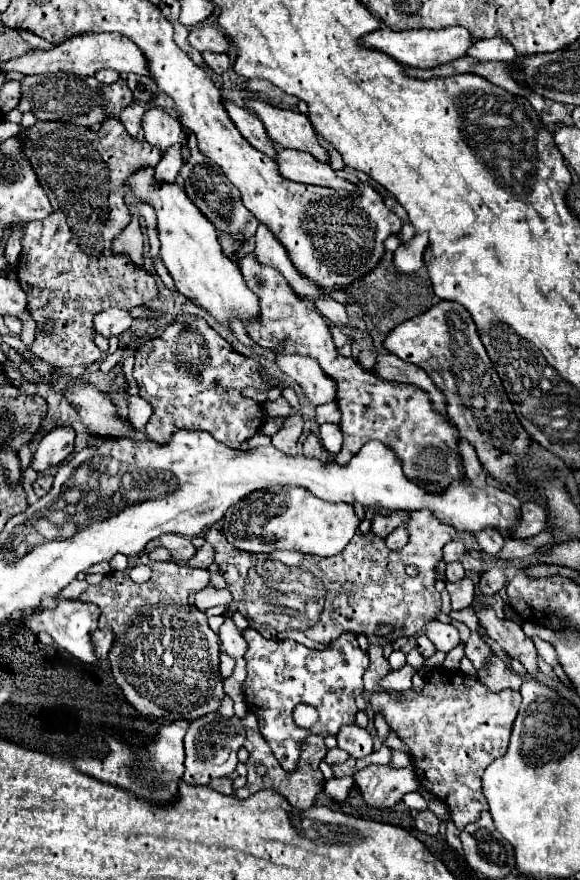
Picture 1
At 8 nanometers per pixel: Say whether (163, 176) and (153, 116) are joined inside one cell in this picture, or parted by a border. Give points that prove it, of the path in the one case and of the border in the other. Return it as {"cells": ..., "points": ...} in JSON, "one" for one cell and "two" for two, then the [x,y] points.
{"cells":"two","points":[[161,155],[166,154],[167,149],[170,149],[171,147],[180,147],[183,163]]}

